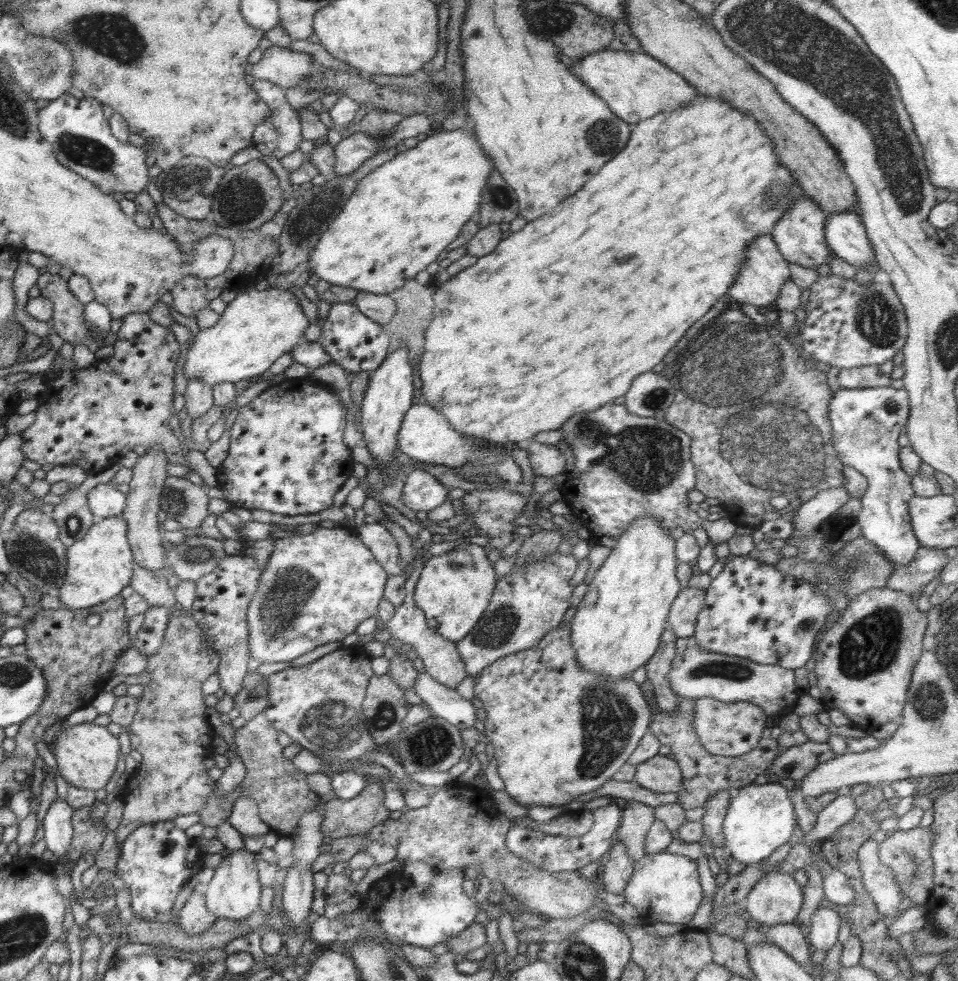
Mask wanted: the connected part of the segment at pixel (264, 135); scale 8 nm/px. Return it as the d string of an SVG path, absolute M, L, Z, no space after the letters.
M254 79L252 86L257 95L268 105L269 118L256 127L253 132L252 141L254 148L262 153L260 159L264 156L275 156L281 159L283 156L299 149L299 144L303 141L301 135L301 124L297 111L288 103L285 96L285 90L281 89L277 84L269 80Z

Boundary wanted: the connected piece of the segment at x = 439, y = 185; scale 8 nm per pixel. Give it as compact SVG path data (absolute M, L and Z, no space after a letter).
M464 130L441 131L440 133L426 137L422 141L418 141L413 148L404 152L397 152L392 157L392 160L386 161L386 164L382 164L380 168L376 168L373 172L370 172L358 183L352 196L346 201L346 208L342 208L342 212L338 214L338 218L329 224L328 230L318 239L313 251L309 254L311 275L319 276L322 280L330 284L349 287L358 291L368 291L377 295L388 295L395 289L404 286L406 280L415 278L418 272L424 270L428 264L432 264L440 252L447 247L446 242L450 244L458 236L462 224L466 224L466 220L472 218L472 214L478 208L478 202L482 200L480 192L486 186L486 178L488 178L490 170L492 170L492 162L480 150L475 133Z

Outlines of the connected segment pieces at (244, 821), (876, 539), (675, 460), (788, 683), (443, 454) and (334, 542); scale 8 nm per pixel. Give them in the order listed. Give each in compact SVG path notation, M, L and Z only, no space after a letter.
M239 796L233 804L227 821L244 836L264 836L272 830L260 817L255 800Z
M892 386L840 388L833 393L828 408L833 448L838 459L867 478L857 523L863 537L874 543L896 569L910 564L921 547L908 513L910 499L916 494L910 482L911 476L902 470L899 462L898 438L907 424L909 409L908 392Z
M621 401L608 403L597 410L574 415L560 427L564 441L572 449L575 469L559 487L571 512L580 521L581 527L590 531L590 538L598 544L613 547L630 523L641 518L654 518L662 528L691 533L702 528L716 543L727 542L734 536L737 527L730 516L715 522L702 519L689 508L688 492L695 488L696 469L691 462L691 438L672 424L656 418L644 418L630 413Z
M690 643L684 652L676 654L667 679L678 698L696 700L710 697L723 703L752 703L758 705L767 716L778 714L785 717L791 714L798 698L806 693L796 684L793 670L708 652L695 643Z
M423 401L414 404L406 412L404 422L400 426L400 432L398 432L400 452L426 464L443 465L453 469L460 466L496 466L507 455L494 452L494 450L480 448L473 442L474 439L458 433L448 423L446 417Z
M313 527L311 534L276 538L258 588L247 608L250 658L261 664L292 662L317 646L343 640L371 616L376 617L388 578L385 568L353 529Z

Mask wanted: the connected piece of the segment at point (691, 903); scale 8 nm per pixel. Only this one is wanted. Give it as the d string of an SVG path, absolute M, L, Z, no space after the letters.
M647 854L635 862L634 872L622 896L636 908L644 925L661 922L686 926L692 921L703 900L697 864L680 854Z

